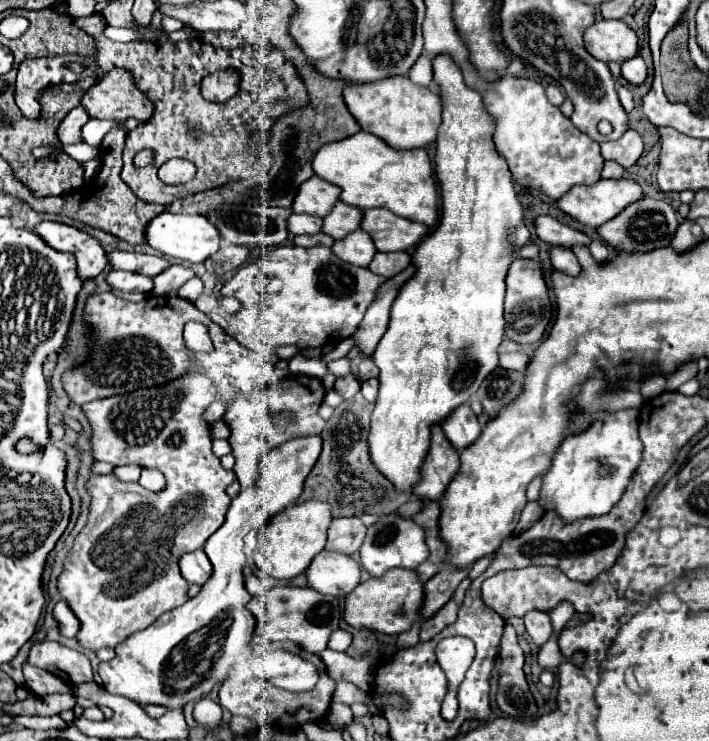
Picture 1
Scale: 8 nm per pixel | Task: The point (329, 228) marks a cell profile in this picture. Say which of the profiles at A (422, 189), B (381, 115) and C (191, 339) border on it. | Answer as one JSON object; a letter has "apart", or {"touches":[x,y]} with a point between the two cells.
{"A":{"touches":[351,205]},"B":"apart","C":"apart"}

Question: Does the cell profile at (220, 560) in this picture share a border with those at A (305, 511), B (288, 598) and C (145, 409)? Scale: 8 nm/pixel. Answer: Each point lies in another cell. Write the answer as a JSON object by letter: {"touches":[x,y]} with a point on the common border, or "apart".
{"A":{"touches":[275,514]},"B":{"touches":[247,609]},"C":{"touches":[149,624]}}

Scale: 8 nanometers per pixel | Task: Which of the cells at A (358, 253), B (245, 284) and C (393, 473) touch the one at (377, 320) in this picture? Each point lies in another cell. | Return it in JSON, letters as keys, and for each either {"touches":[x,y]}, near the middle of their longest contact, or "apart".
{"A":"apart","B":{"touches":[367,307]},"C":{"touches":[391,307]}}

